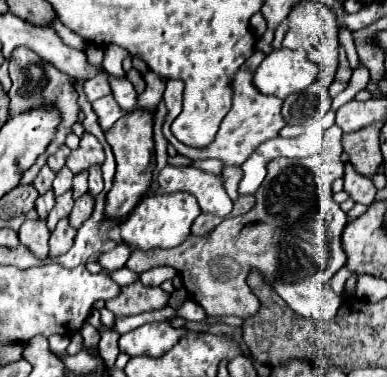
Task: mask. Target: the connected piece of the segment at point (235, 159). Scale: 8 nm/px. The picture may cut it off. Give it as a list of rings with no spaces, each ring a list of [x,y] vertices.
[[[255,50],[251,54],[251,58],[243,64],[243,68],[239,68],[237,76],[235,76],[235,84],[233,84],[233,106],[229,110],[229,114],[223,118],[221,122],[221,128],[215,136],[215,140],[205,146],[205,148],[191,148],[191,146],[185,146],[181,144],[173,132],[171,132],[171,120],[175,120],[175,116],[179,116],[179,112],[182,111],[183,92],[185,84],[182,80],[169,80],[167,82],[167,88],[165,88],[165,94],[163,94],[163,102],[167,106],[167,116],[165,116],[165,122],[163,122],[163,134],[165,138],[175,146],[175,150],[183,156],[189,156],[193,160],[205,160],[205,158],[219,158],[223,160],[223,164],[243,164],[251,154],[253,150],[265,142],[265,140],[271,140],[279,134],[279,130],[285,126],[285,120],[281,116],[281,108],[283,108],[283,100],[277,98],[277,96],[267,96],[267,94],[261,94],[257,90],[257,86],[253,84],[253,76],[255,76],[255,68],[263,62],[267,54],[261,52],[261,50]]]

